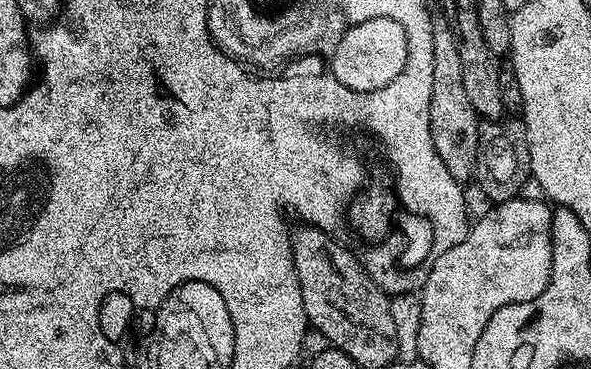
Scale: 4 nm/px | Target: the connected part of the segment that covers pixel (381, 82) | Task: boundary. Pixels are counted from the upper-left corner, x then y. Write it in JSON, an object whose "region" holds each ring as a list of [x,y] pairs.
{"region":[[[370,18],[357,23],[338,40],[328,60],[330,71],[341,89],[357,94],[365,89],[379,93],[401,77],[407,64],[407,33],[405,25],[390,18]]]}

